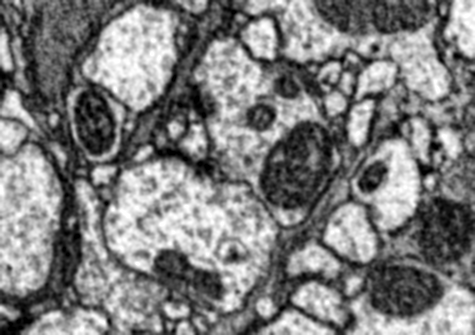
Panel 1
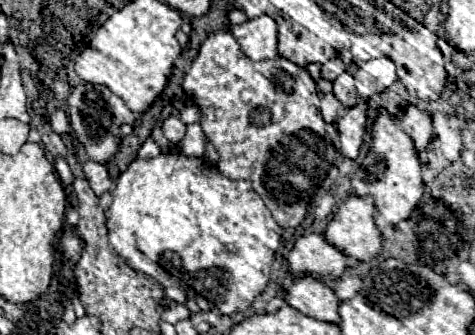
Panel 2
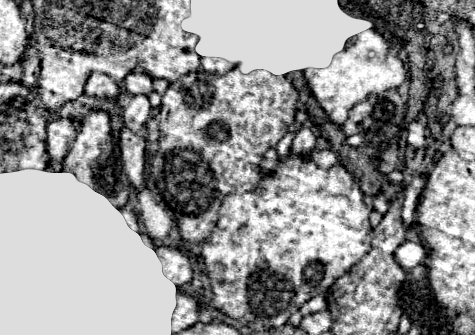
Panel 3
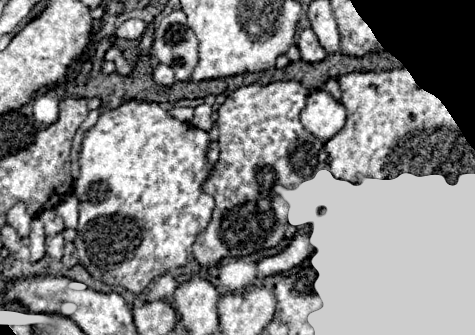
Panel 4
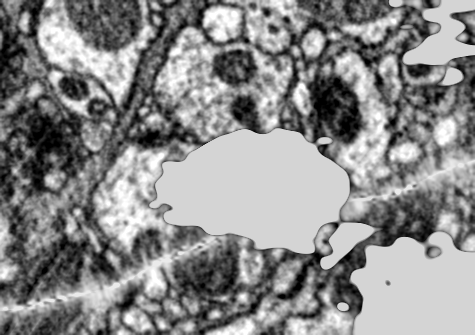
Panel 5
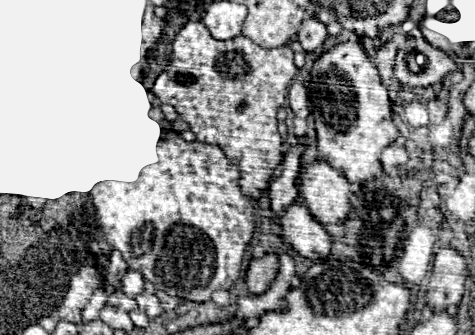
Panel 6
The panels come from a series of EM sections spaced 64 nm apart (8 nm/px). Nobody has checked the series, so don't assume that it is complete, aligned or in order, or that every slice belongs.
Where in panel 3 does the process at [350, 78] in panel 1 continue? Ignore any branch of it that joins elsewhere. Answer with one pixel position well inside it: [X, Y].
[136, 113]

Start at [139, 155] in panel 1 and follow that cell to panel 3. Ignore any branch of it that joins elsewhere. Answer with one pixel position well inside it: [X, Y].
[324, 159]

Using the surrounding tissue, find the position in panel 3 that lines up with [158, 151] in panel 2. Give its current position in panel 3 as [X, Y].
[321, 162]

